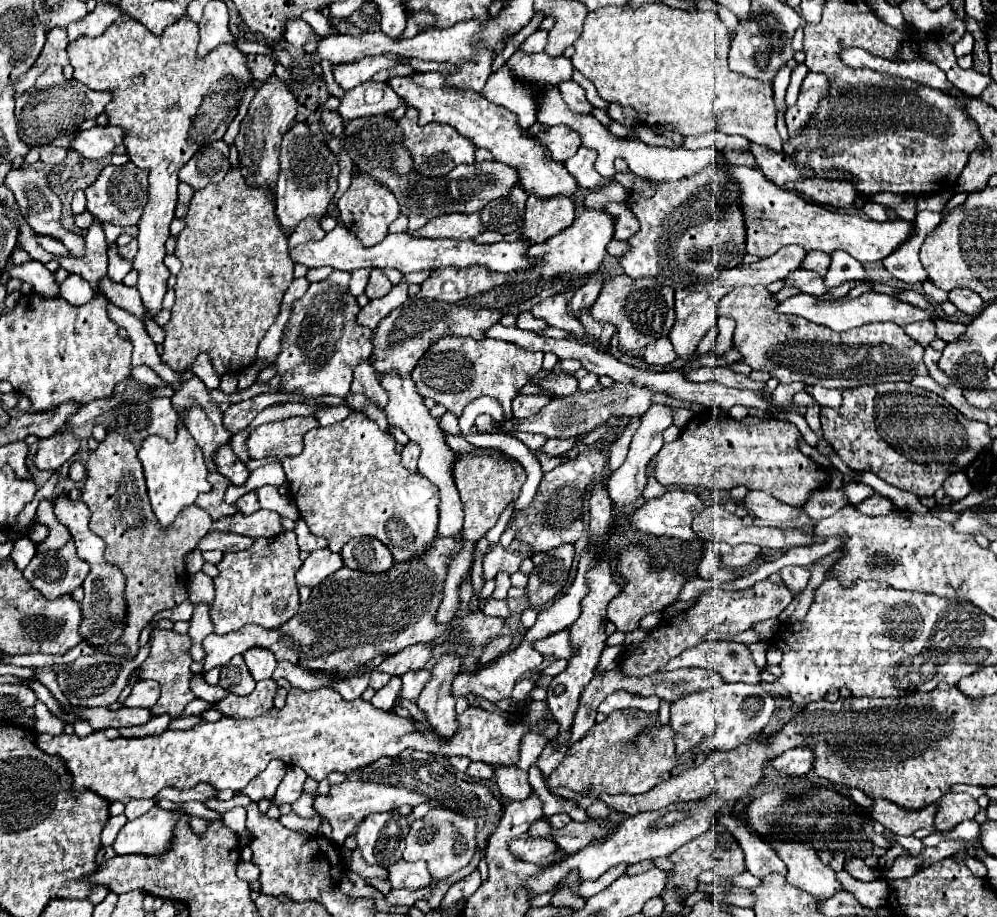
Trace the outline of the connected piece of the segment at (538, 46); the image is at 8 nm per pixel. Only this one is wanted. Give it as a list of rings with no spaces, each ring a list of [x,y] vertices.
[[[535,31],[531,37],[527,37],[517,51],[521,53],[541,53],[547,41],[547,31]]]

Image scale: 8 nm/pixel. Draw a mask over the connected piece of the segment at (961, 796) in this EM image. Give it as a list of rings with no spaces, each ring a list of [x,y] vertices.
[[[945,793],[939,801],[935,829],[953,829],[955,825],[973,819],[979,813],[979,803],[967,793]]]

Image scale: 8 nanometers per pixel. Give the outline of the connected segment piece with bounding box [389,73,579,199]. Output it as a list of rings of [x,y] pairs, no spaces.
[[[415,73],[409,77],[393,77],[389,79],[389,83],[393,91],[405,99],[409,107],[415,107],[419,111],[419,125],[437,121],[437,123],[447,123],[455,127],[459,135],[467,137],[475,147],[489,149],[495,161],[517,167],[523,189],[531,191],[539,199],[575,197],[579,189],[575,177],[561,163],[551,161],[541,145],[537,145],[533,139],[523,135],[521,127],[517,125],[515,113],[487,101],[481,93],[467,91],[467,89],[453,89],[445,85],[439,73]]]

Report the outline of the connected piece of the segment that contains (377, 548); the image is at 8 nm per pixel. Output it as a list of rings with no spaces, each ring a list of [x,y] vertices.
[[[357,537],[351,539],[343,551],[343,565],[363,573],[387,573],[393,565],[393,557],[389,549],[371,537]]]

